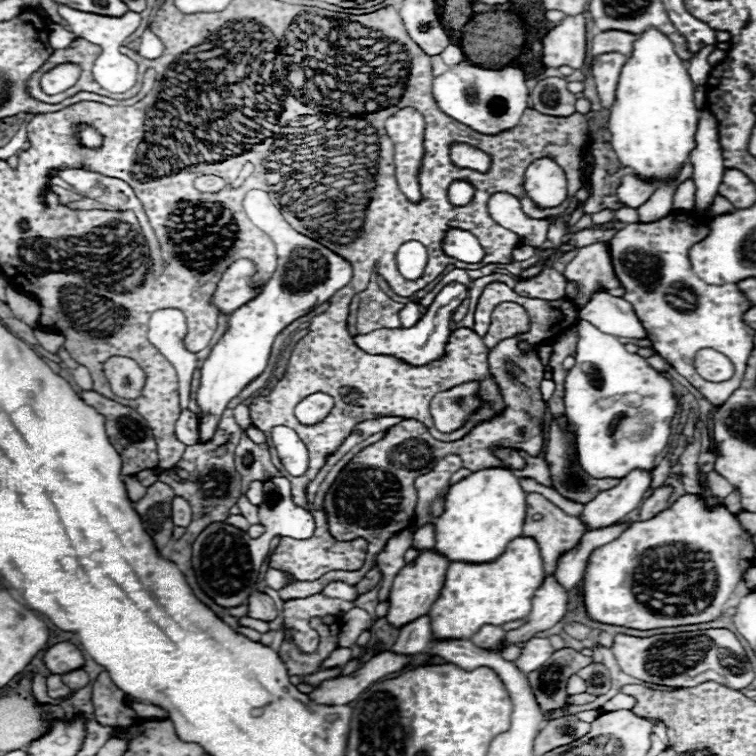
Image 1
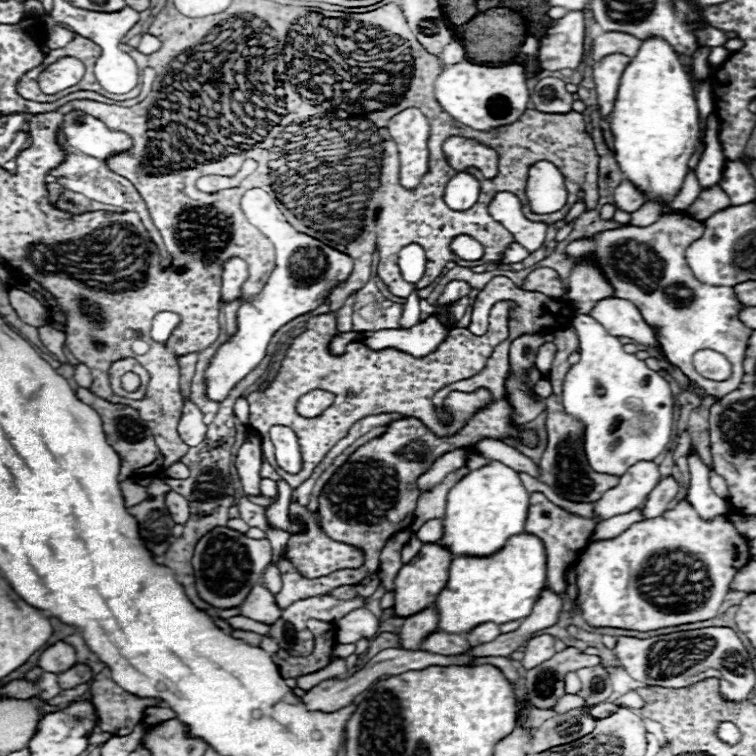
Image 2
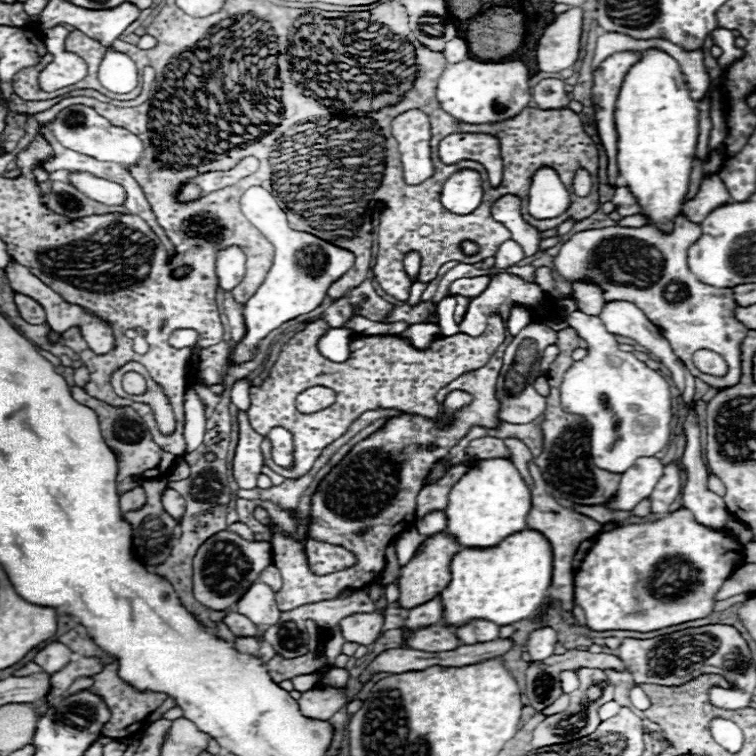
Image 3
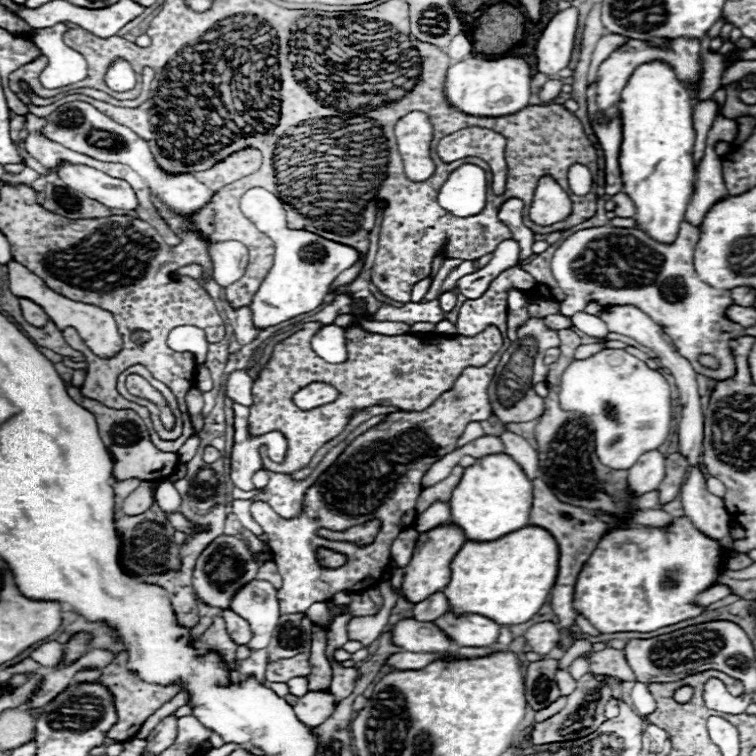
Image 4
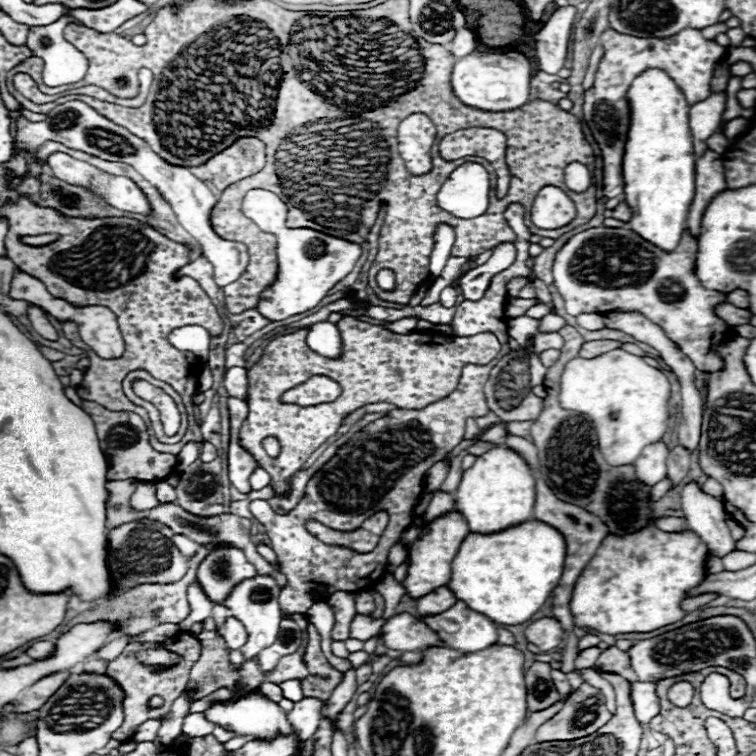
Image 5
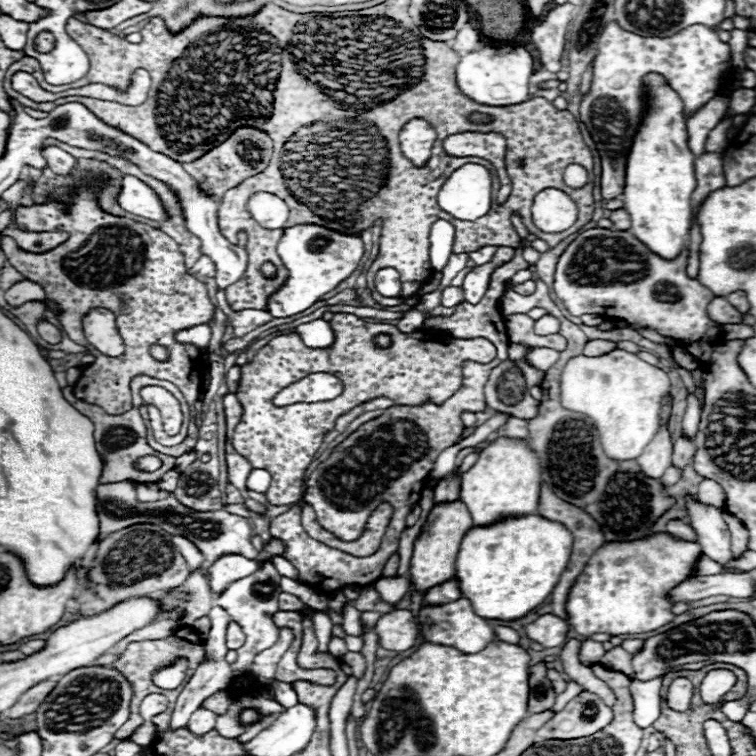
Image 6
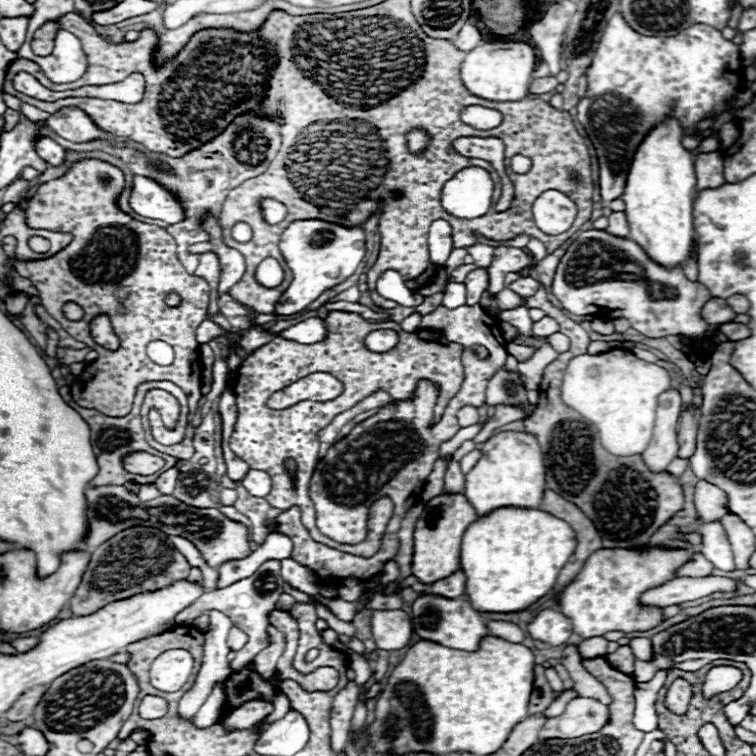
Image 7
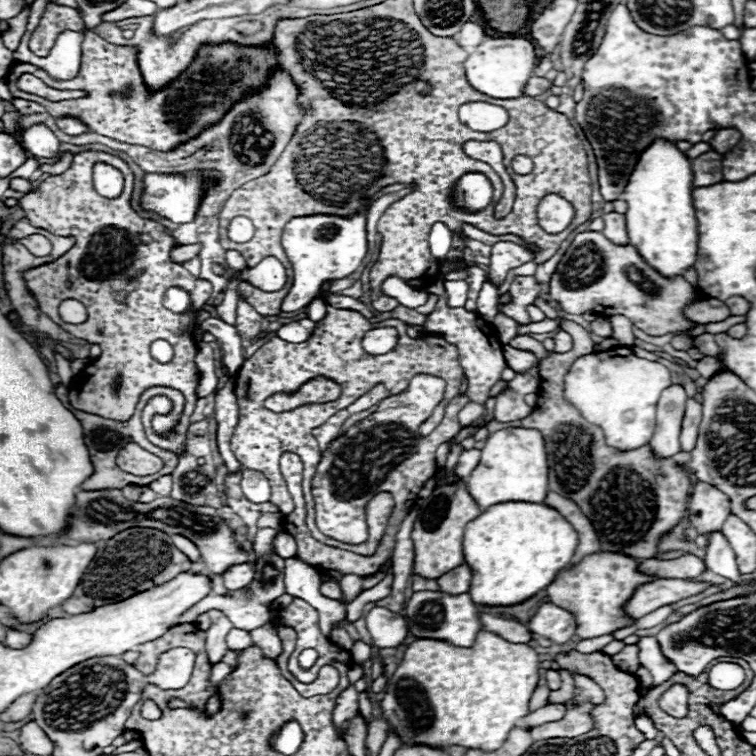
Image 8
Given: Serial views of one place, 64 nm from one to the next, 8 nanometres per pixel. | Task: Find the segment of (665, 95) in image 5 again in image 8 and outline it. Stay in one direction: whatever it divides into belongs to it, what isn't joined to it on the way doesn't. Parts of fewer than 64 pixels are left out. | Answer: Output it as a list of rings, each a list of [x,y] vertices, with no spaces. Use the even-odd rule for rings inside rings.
[[[658,140],[642,152],[622,200],[628,204],[626,230],[630,244],[656,272],[666,278],[680,276],[698,258],[698,226],[692,206],[692,160],[674,144]]]

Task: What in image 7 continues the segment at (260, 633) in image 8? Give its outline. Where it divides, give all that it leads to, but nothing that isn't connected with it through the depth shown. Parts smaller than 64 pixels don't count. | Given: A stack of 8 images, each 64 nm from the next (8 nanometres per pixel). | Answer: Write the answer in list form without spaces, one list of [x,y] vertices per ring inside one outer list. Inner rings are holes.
[[[274,626],[268,630],[268,638],[270,638],[270,644],[254,658],[256,662],[256,670],[262,674],[262,676],[272,676],[276,672],[276,662],[278,658],[282,656],[284,652],[284,634],[278,632]]]

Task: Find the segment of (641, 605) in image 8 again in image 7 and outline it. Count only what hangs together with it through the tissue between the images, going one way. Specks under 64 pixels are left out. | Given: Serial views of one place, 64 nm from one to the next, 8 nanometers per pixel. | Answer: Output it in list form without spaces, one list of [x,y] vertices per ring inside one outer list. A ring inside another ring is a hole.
[[[706,576],[706,578],[674,578],[658,588],[650,588],[640,596],[642,606],[670,606],[686,600],[696,600],[712,592],[732,592],[736,588],[734,580]]]

